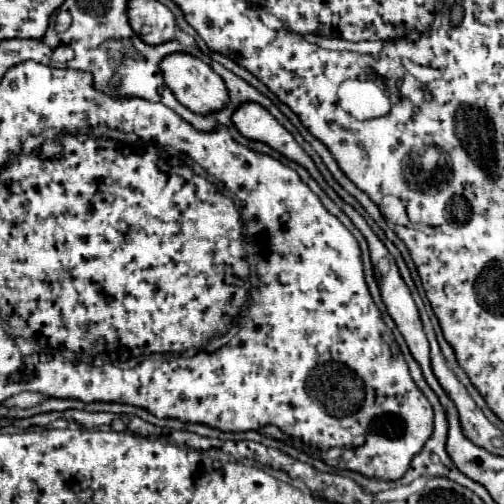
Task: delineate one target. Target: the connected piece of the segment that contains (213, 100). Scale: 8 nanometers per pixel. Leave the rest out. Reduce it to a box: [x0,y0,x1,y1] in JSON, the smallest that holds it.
[159,53,229,113]

